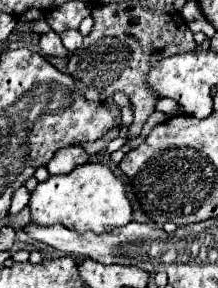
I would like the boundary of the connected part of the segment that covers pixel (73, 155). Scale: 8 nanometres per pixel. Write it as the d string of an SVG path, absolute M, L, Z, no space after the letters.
M66 146L56 152L56 156L48 162L46 168L50 174L70 174L76 166L82 166L88 160L90 158L82 146Z

